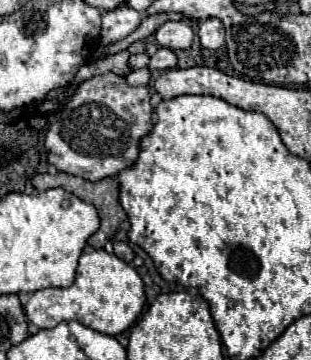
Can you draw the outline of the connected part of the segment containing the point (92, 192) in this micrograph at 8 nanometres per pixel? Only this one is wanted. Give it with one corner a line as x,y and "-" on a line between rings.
43,173
43,175
35,175
35,177
33,177
33,185
35,185
37,191
47,191
47,189
61,187
61,189
65,189
65,191
77,195
79,199
83,199
83,201
87,201
87,203
91,203
91,205
97,207
99,217
101,217
101,227
99,227
99,231
93,233
93,235
89,237
89,241
87,241
93,249
103,249
105,243
109,243
109,241
115,237
117,227
127,219
123,207
121,207
119,201
117,201
117,195
119,195
119,183
117,183
117,179
113,179
113,177
107,177
107,179
101,179
101,181
91,183
91,181
85,181
83,177
69,175
69,173

